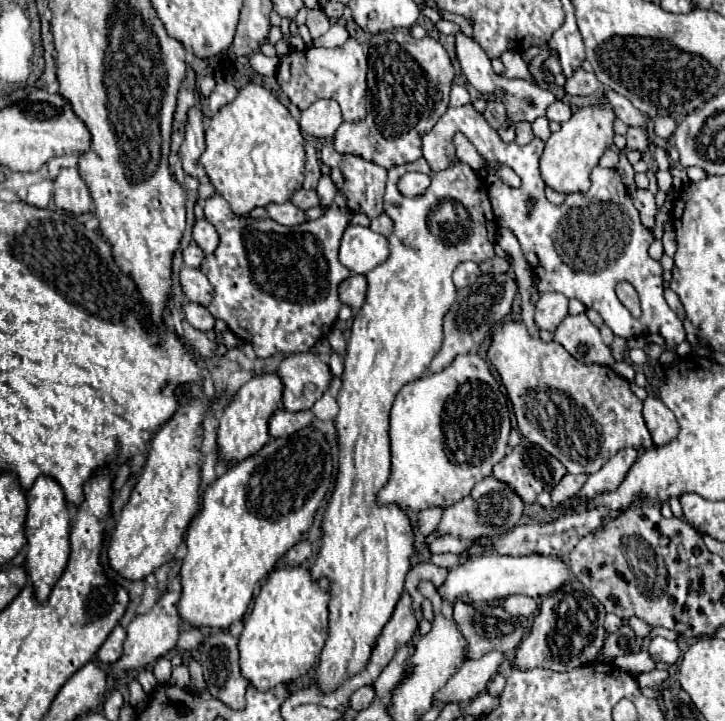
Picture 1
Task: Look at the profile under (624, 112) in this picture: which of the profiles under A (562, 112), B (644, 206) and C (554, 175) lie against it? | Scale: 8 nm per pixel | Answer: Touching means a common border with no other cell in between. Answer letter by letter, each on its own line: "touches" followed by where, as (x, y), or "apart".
A: apart
B: apart
C: touches (609, 104)

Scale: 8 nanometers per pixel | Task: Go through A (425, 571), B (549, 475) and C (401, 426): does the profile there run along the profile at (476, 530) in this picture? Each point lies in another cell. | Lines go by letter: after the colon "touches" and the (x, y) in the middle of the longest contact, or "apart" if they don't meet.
A: apart
B: touches (511, 489)
C: touches (467, 495)

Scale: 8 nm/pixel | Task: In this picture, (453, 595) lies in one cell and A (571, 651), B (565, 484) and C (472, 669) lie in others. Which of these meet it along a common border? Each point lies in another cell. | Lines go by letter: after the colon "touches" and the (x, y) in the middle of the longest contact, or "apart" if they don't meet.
A: touches (558, 587)
B: apart
C: apart

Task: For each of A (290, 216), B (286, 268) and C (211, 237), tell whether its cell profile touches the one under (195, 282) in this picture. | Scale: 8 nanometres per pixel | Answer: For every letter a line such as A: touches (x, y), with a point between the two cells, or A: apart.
A: apart
B: touches (211, 284)
C: apart

